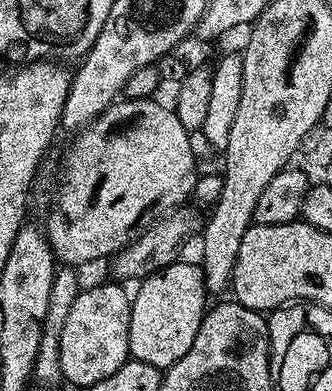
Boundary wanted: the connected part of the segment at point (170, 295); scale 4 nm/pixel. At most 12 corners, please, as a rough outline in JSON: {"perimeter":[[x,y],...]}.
{"perimeter":[[173,262],[131,297],[128,354],[167,370],[194,346],[206,289]]}

